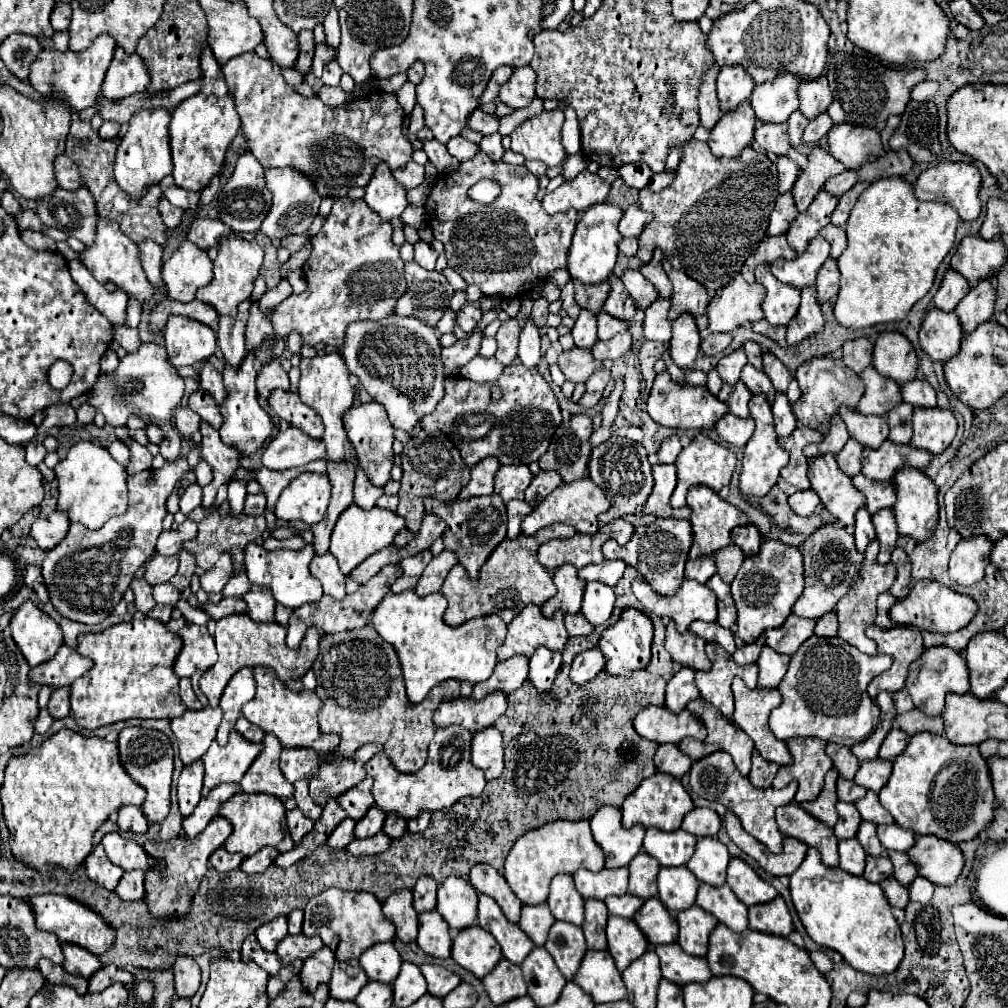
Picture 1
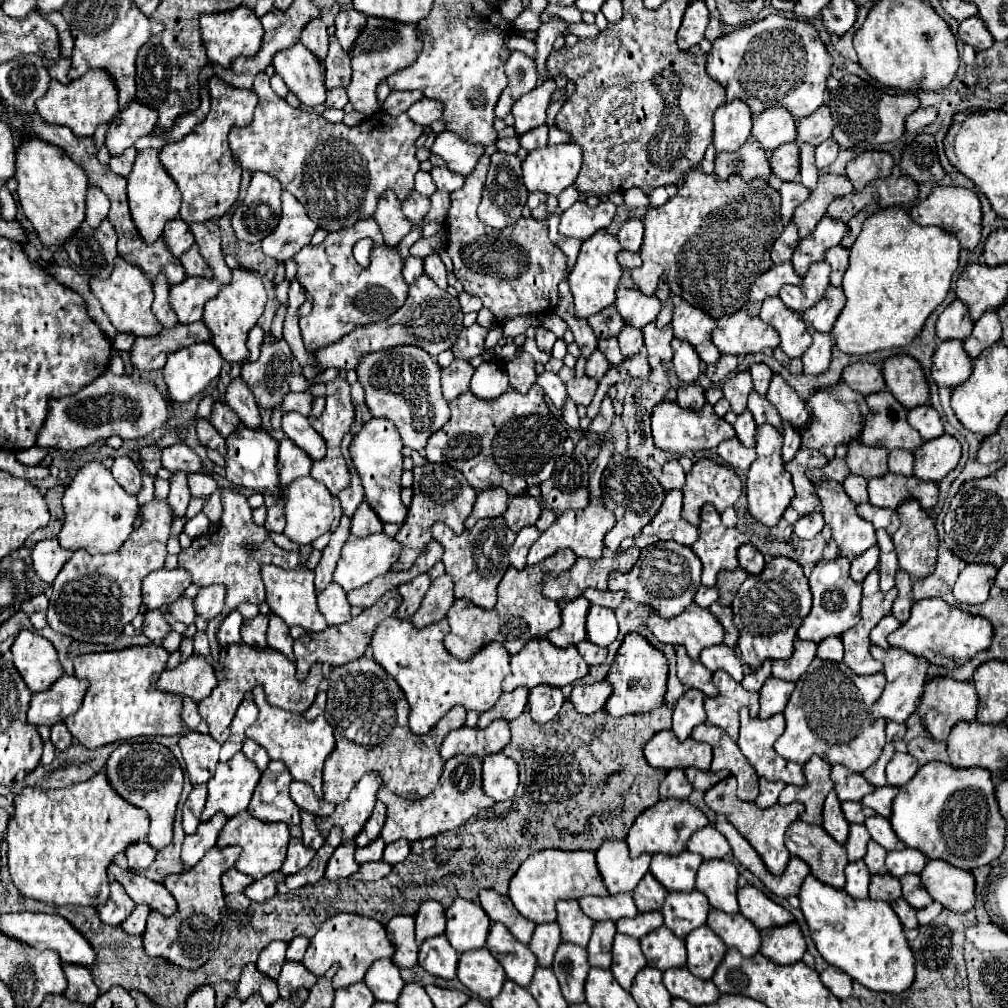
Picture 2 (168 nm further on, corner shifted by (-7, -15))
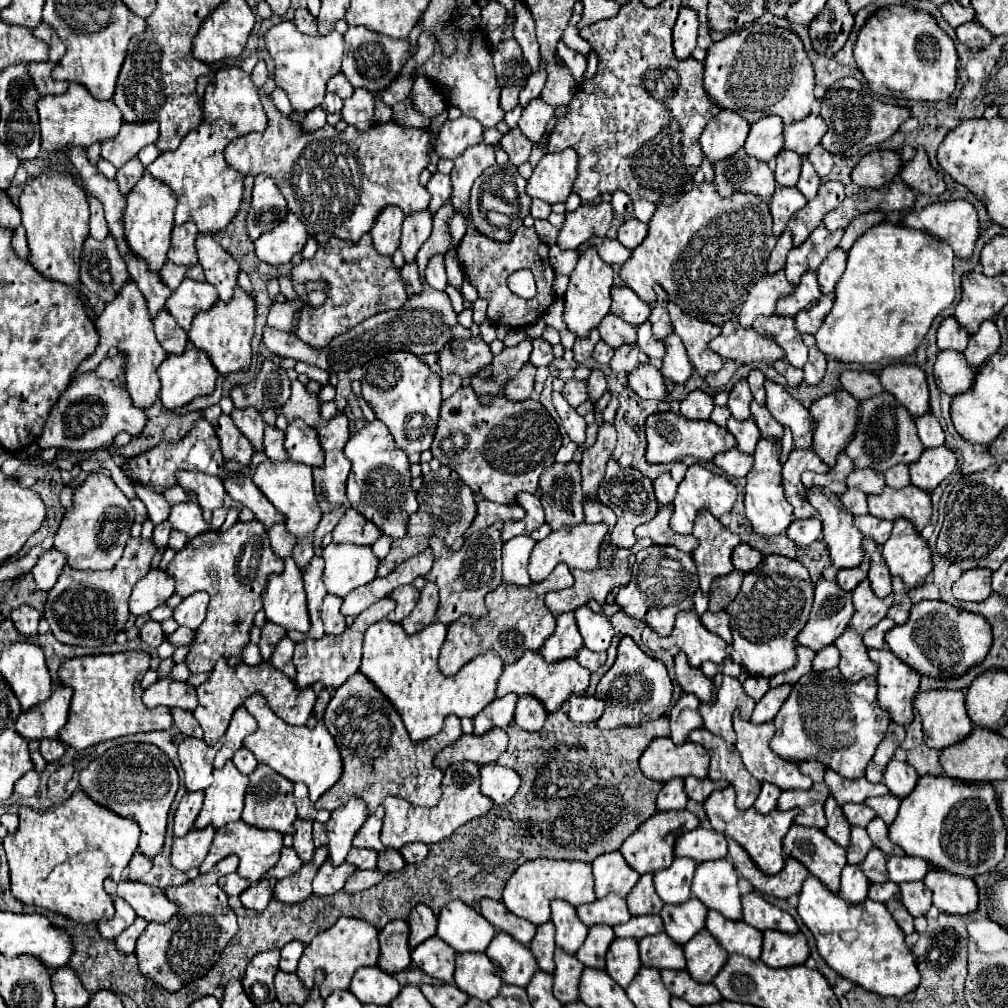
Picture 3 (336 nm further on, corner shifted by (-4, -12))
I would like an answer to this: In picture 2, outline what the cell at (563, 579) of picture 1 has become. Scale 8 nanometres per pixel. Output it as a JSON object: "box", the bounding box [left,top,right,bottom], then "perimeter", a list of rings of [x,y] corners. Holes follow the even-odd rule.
{"box":[548,597,590,647],"perimeter":[[[576,597],[572,601],[568,601],[562,609],[562,625],[554,631],[548,633],[548,639],[556,645],[556,647],[568,647],[568,645],[576,645],[580,641],[586,639],[586,615],[588,615],[590,603],[586,597]]]}

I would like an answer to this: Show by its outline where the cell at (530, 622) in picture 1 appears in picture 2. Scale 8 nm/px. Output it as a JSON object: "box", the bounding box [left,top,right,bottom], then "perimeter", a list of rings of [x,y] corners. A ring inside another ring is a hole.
{"box":[502,637,588,691],"perimeter":[[[534,637],[532,641],[528,641],[524,645],[524,649],[520,649],[516,655],[510,657],[510,675],[504,677],[502,687],[504,691],[512,691],[516,687],[536,687],[536,685],[556,685],[556,687],[564,687],[568,683],[576,683],[580,677],[584,677],[588,671],[588,663],[584,663],[584,659],[580,657],[580,653],[576,651],[574,645],[568,645],[564,649],[552,645],[546,637]]]}

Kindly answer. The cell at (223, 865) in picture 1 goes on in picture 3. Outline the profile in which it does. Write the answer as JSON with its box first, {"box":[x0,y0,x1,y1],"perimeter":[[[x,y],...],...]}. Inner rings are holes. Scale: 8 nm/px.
{"box":[219,872,249,896],"perimeter":[[[233,872],[233,874],[227,874],[227,876],[223,876],[221,880],[219,880],[219,886],[221,886],[221,890],[227,894],[227,896],[239,896],[245,888],[249,888],[249,880],[245,880],[245,878],[241,878],[237,872]]]}

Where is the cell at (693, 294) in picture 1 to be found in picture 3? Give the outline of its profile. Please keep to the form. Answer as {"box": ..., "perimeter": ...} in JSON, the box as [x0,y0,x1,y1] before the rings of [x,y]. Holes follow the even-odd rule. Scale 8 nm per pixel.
{"box":[667,302,723,378],"perimeter":[[[673,302],[667,306],[671,314],[671,322],[675,328],[675,334],[683,340],[689,362],[699,372],[701,378],[705,378],[709,372],[719,372],[723,366],[721,356],[717,356],[713,350],[709,350],[709,342],[721,334],[721,328],[715,324],[705,324],[697,318],[685,316]]]}

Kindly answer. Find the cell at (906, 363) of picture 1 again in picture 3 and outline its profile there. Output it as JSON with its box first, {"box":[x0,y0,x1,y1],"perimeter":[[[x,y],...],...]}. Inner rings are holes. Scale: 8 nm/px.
{"box":[879,364,929,416],"perimeter":[[[893,364],[883,368],[879,374],[883,388],[903,404],[911,416],[923,416],[929,408],[929,388],[925,380],[925,372],[917,366]]]}

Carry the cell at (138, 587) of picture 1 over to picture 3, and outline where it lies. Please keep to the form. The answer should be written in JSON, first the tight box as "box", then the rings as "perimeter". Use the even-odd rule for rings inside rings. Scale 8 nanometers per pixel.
{"box":[141,620,165,648],"perimeter":[[[149,620],[143,628],[141,628],[141,640],[149,646],[149,648],[159,648],[159,644],[163,642],[165,634],[161,630],[161,624],[155,620]]]}

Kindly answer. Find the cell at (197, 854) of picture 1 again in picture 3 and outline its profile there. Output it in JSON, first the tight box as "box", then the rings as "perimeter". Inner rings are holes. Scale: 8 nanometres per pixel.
{"box":[135,856,237,992],"perimeter":[[[227,856],[225,860],[217,862],[213,870],[205,876],[197,876],[189,884],[181,888],[167,888],[167,898],[179,908],[177,914],[167,922],[149,922],[143,934],[137,938],[135,956],[139,962],[139,970],[145,978],[153,980],[153,984],[169,990],[179,992],[185,984],[201,978],[207,970],[221,958],[221,950],[227,942],[237,934],[237,918],[235,912],[227,904],[225,892],[221,892],[217,880],[229,872],[237,870],[237,858]]]}

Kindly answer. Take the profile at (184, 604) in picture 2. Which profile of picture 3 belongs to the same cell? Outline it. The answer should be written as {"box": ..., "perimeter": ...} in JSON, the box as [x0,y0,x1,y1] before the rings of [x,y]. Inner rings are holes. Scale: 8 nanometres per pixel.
{"box":[167,626,194,647],"perimeter":[[[179,626],[178,629],[167,639],[176,647],[188,645],[194,639],[194,631],[185,626]]]}

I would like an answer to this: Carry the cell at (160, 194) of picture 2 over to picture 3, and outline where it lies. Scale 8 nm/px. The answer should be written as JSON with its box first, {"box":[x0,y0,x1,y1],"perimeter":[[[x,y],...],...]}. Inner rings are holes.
{"box":[123,172,177,272],"perimeter":[[[147,172],[139,180],[139,184],[133,188],[131,194],[127,194],[127,204],[123,212],[123,232],[129,250],[145,260],[149,272],[159,272],[167,262],[167,250],[171,246],[171,230],[173,230],[173,212],[175,212],[177,198],[173,196],[173,190],[163,184],[161,180],[153,180]]]}

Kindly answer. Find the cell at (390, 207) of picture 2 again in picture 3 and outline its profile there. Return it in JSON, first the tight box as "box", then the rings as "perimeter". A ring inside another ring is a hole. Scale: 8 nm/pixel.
{"box":[371,208,405,256],"perimeter":[[[385,208],[381,210],[381,216],[377,216],[375,226],[371,228],[373,248],[383,256],[393,256],[393,252],[399,248],[399,236],[401,236],[401,224],[405,220],[405,214],[401,208]]]}

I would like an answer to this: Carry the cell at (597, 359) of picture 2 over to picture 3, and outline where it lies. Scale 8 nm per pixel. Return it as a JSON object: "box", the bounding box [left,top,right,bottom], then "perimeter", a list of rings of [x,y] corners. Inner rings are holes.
{"box":[587,370,607,404],"perimeter":[[[593,370],[591,376],[589,376],[589,380],[587,380],[587,386],[589,386],[589,400],[595,404],[607,392],[605,374],[601,370]]]}

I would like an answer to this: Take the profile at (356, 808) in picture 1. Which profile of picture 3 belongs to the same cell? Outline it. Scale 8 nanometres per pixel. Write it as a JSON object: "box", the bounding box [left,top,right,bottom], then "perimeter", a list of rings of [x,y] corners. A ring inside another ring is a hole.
{"box":[353,808,385,852],"perimeter":[[[377,808],[373,814],[369,814],[365,824],[355,834],[353,846],[355,848],[369,848],[369,850],[375,850],[375,852],[383,852],[385,846],[379,840],[381,826],[383,826],[383,808]]]}

